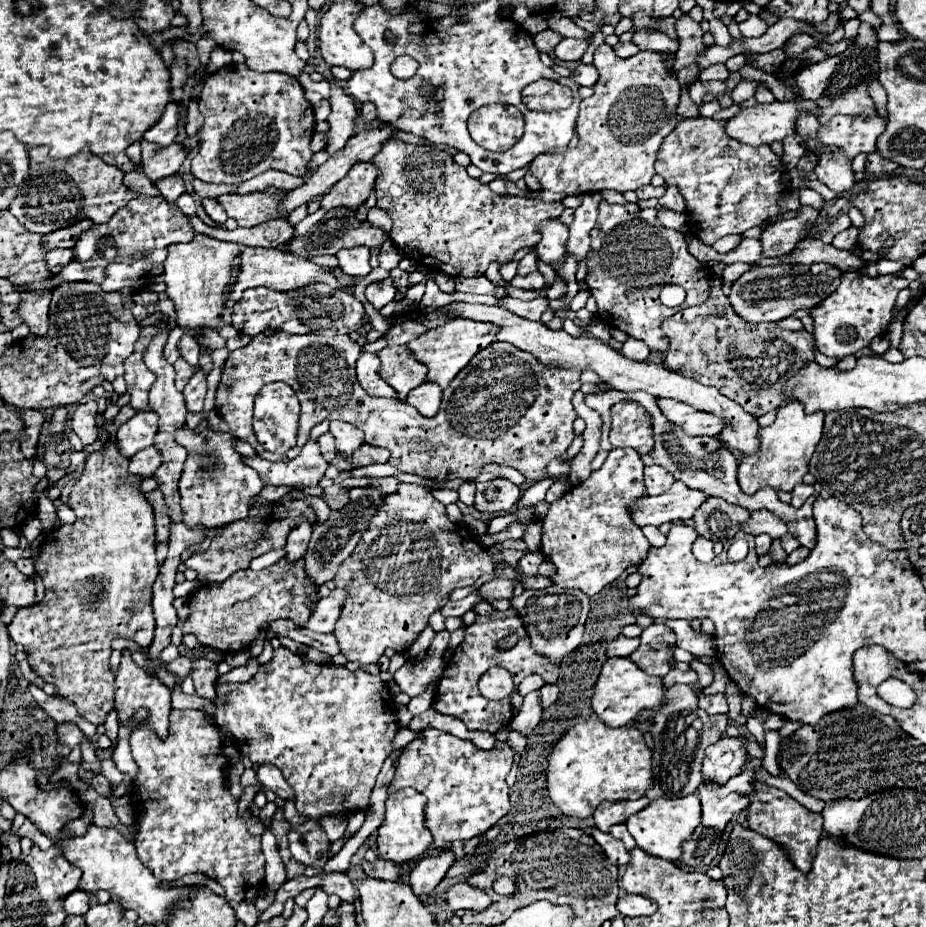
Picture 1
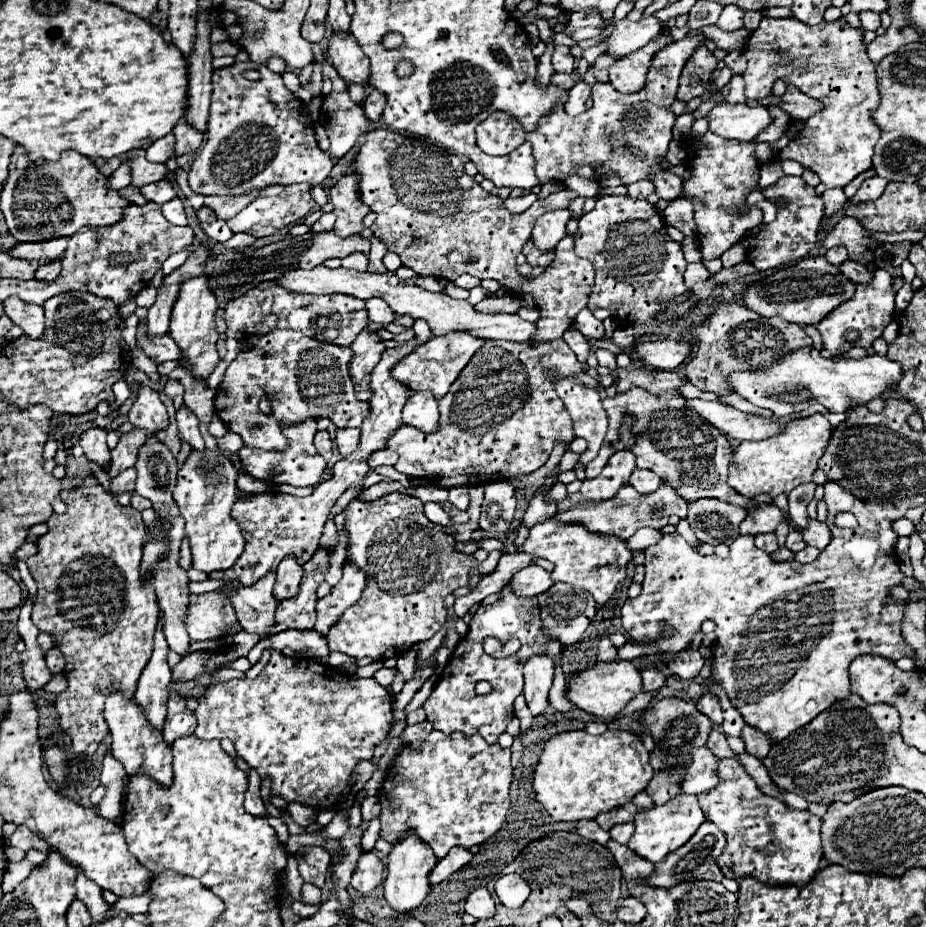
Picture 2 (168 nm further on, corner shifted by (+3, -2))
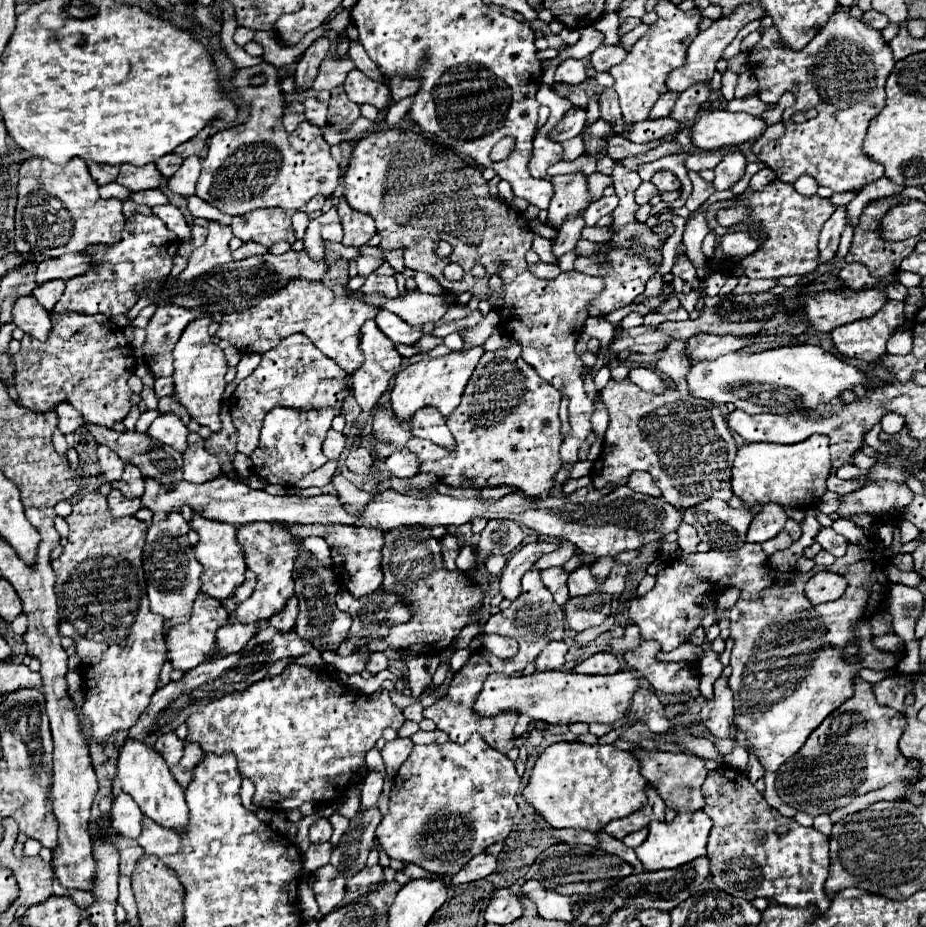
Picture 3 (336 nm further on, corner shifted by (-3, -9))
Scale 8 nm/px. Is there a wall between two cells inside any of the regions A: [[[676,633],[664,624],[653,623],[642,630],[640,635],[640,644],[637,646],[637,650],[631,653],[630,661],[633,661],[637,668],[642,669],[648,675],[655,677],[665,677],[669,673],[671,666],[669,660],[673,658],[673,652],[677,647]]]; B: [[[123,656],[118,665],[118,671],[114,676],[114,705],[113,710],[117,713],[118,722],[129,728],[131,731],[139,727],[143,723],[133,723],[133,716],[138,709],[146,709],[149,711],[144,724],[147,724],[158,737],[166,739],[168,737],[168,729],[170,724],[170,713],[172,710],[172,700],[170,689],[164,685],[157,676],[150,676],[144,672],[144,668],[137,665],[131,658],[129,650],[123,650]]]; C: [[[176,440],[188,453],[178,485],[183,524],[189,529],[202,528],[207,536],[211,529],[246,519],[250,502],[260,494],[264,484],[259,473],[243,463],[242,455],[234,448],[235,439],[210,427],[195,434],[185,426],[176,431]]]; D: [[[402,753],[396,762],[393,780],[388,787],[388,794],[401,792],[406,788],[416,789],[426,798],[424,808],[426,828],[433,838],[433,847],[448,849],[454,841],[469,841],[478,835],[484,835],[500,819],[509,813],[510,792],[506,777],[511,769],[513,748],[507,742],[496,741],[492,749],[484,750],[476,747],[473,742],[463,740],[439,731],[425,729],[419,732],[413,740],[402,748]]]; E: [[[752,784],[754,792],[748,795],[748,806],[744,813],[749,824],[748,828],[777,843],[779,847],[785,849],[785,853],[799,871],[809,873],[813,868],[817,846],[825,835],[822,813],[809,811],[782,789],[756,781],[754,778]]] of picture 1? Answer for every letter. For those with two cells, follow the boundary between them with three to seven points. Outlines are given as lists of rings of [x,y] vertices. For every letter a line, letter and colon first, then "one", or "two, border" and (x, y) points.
A: one
B: one
C: one
D: one
E: one

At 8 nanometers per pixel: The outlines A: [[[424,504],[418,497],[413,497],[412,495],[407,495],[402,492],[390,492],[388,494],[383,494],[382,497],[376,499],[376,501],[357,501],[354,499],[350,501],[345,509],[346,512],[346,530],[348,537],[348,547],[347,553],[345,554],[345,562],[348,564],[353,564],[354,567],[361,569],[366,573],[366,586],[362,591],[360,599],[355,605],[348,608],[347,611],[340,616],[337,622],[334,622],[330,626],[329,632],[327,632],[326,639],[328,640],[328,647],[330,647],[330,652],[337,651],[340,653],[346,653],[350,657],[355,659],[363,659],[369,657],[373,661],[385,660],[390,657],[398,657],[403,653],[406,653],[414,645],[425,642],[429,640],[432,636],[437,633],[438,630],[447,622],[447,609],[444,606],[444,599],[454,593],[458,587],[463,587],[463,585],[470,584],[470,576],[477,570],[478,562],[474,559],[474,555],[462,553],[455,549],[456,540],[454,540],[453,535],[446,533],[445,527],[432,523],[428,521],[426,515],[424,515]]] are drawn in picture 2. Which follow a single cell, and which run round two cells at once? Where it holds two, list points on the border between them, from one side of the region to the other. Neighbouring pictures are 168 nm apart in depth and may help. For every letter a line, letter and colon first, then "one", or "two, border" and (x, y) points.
A: one

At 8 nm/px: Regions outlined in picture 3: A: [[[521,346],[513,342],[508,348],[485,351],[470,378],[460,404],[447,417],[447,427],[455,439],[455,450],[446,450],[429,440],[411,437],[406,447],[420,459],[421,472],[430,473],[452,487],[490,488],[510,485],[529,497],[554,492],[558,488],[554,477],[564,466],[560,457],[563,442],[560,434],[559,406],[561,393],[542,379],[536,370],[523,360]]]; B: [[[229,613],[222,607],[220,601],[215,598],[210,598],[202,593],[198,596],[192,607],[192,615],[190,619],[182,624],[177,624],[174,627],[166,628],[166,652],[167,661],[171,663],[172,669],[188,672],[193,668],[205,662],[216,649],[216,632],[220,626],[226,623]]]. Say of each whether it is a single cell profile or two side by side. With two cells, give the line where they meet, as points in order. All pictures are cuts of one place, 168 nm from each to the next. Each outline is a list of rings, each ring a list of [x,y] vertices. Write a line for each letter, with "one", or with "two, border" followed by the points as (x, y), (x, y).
A: one
B: one

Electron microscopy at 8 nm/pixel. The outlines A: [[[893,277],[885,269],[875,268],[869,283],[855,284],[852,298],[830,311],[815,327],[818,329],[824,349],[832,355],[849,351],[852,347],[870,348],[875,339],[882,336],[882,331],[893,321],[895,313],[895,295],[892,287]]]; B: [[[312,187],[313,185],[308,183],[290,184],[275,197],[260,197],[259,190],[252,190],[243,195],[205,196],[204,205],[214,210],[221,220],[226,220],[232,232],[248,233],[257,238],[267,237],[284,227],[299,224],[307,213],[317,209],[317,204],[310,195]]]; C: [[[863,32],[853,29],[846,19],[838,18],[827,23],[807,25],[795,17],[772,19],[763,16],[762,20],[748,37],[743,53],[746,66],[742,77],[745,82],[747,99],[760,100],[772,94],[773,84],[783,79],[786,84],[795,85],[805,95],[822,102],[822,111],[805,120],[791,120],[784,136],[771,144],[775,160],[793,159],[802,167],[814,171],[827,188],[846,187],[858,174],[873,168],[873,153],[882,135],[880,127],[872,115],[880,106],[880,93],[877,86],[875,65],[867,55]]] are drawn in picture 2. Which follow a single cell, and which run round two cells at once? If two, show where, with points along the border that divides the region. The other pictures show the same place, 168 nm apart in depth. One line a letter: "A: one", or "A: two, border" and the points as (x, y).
A: one
B: two, border (258, 196), (242, 208), (226, 220)
C: one

